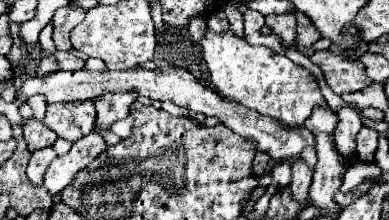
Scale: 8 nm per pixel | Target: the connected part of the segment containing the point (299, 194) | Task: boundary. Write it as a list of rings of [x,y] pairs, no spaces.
[[[297,158],[291,166],[293,174],[291,174],[291,184],[289,184],[289,190],[293,194],[293,200],[303,204],[307,200],[307,192],[309,192],[309,180],[313,176],[313,170],[305,164],[305,160]]]

